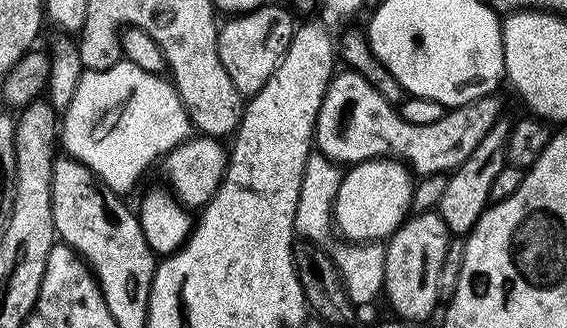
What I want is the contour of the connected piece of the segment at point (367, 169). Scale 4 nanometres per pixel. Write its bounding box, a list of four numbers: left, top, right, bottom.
[334,159,414,244]

